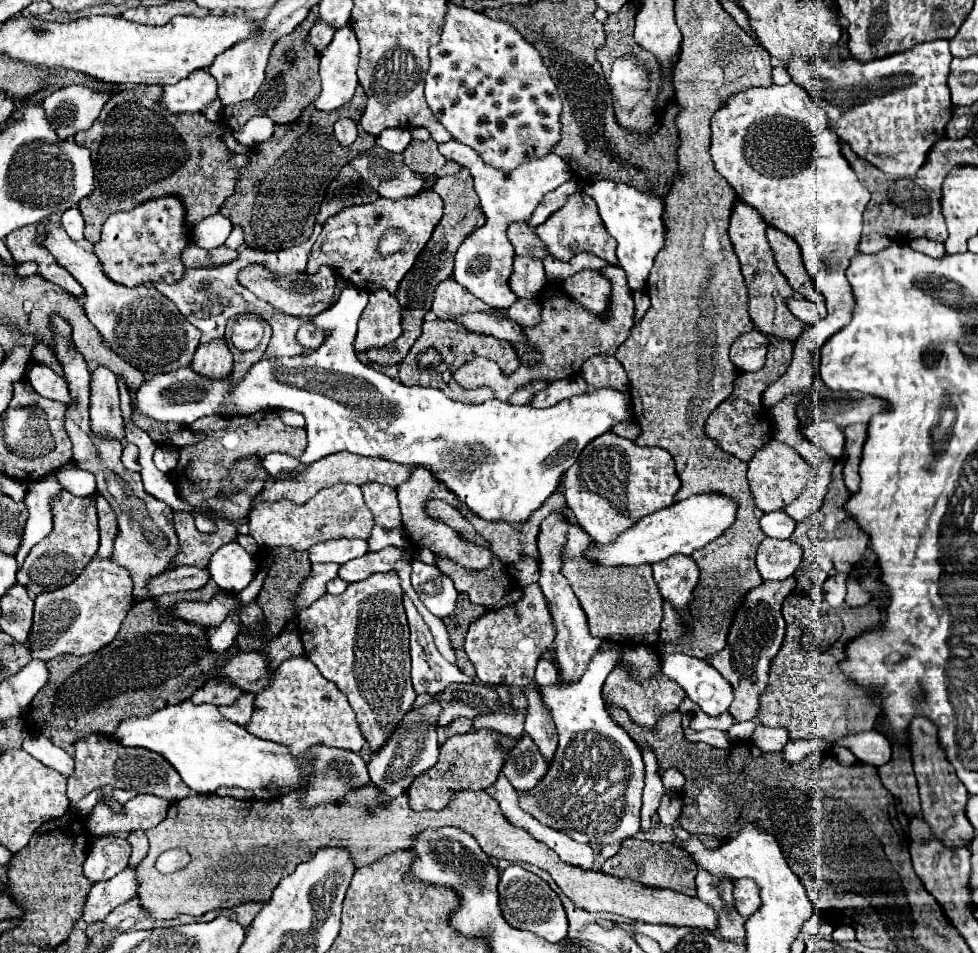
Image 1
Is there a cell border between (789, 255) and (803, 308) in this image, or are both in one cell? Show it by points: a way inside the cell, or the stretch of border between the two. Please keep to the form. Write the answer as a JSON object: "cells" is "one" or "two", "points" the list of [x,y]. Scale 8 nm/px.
{"cells":"two","points":[[795,293],[797,294],[797,297],[806,297],[807,299],[810,299],[812,302],[815,302],[817,304]]}

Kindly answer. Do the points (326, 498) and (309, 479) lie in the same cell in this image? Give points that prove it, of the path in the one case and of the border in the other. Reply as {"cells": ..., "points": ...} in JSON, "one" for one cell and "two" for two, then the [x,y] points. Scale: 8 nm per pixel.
{"cells":"two","points":[[293,502],[301,506],[303,503],[308,503],[309,499],[312,499],[322,488],[349,483]]}

